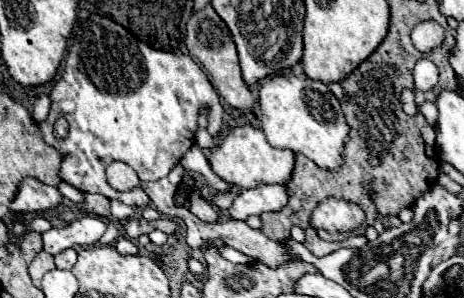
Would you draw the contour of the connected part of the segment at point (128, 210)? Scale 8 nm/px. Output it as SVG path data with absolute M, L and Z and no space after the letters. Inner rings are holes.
M111 200L111 216L115 220L127 220L127 218L135 216L135 208L127 206L127 204L119 202L119 200Z

